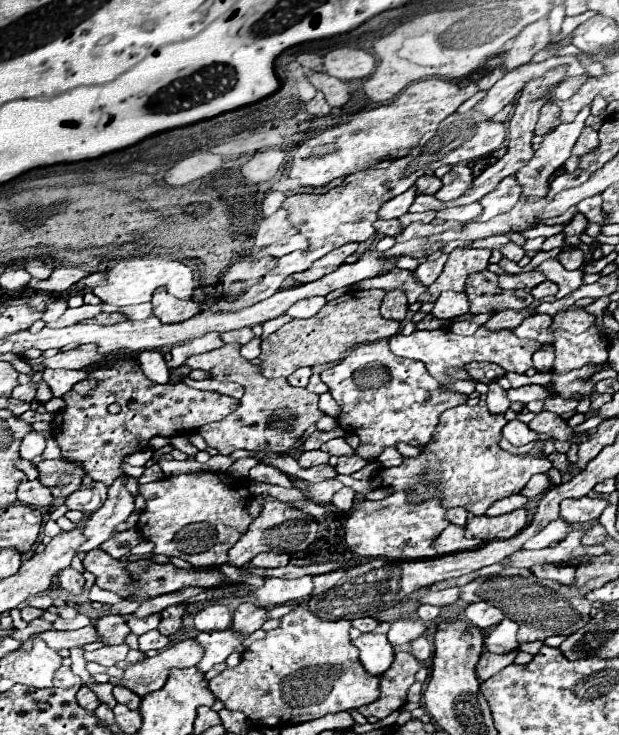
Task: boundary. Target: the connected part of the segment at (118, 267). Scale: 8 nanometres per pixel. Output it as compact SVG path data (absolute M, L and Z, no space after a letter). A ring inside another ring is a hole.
M144 255L144 257L126 257L118 259L116 265L108 269L108 279L104 285L96 285L92 293L100 297L102 303L116 305L116 307L126 307L126 305L136 305L136 303L146 303L152 299L152 293L158 287L166 287L170 295L178 299L190 299L194 291L194 277L192 269L176 259L164 259L156 255Z

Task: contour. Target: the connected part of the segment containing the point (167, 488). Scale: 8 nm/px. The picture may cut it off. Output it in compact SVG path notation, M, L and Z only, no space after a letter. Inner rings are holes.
M198 471L166 477L140 485L140 493L146 499L146 509L140 513L138 525L142 537L154 543L152 555L180 557L196 569L226 563L228 549L252 523L246 509L250 503L248 485L228 473Z

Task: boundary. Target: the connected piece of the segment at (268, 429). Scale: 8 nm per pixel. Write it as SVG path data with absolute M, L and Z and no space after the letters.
M238 343L222 345L214 351L192 355L190 357L192 369L204 369L212 373L214 379L220 381L236 381L244 385L244 397L234 413L224 417L222 421L208 423L200 427L200 435L208 443L208 447L218 449L220 455L230 455L234 449L246 451L278 451L286 453L292 451L302 435L316 425L324 413L318 409L318 395L310 393L308 389L300 389L290 385L286 379L266 379L256 371L256 365L246 361L240 355Z

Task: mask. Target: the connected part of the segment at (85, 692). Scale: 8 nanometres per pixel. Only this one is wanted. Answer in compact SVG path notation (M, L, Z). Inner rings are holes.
M82 687L80 691L78 691L78 703L80 703L80 707L84 707L84 709L90 709L90 711L94 711L98 705L100 705L100 701L98 701L98 697L88 689L88 687Z

